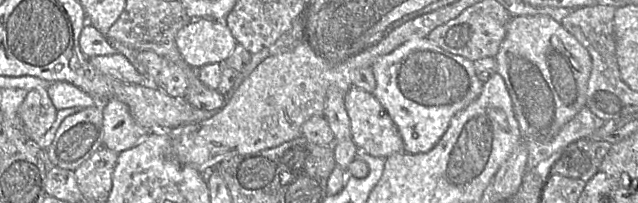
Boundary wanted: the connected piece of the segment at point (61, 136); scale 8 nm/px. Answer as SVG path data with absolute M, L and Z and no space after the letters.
M93 106L66 117L45 150L55 166L75 171L103 145L103 106Z

